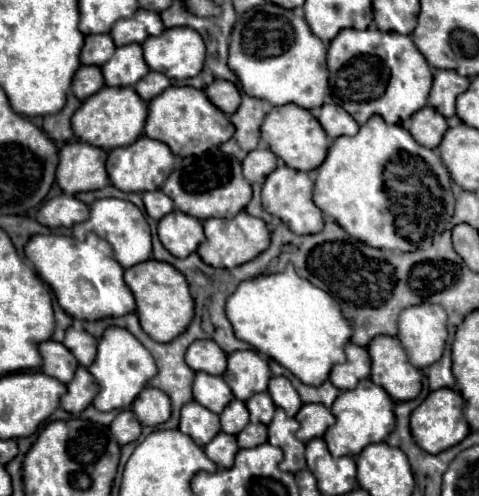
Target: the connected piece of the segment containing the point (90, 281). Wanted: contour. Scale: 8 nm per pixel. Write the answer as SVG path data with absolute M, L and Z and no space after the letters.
M34 234L24 246L26 258L34 264L38 276L54 290L62 310L74 320L102 320L126 316L136 310L132 292L122 280L124 268L112 256L112 246L98 236L76 240L60 234Z

